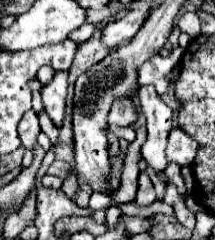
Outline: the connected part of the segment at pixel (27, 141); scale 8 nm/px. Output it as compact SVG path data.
M28 110L24 114L24 118L20 120L18 124L18 134L20 134L20 140L22 140L22 146L24 148L34 148L36 144L36 136L40 132L40 126L38 126L38 116L34 110Z

